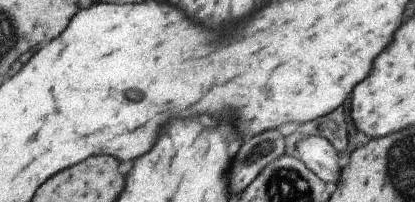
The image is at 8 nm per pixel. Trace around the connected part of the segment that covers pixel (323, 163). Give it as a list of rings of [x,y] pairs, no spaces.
[[[313,134],[297,140],[295,151],[323,182],[335,182],[339,178],[338,150],[323,136]]]

